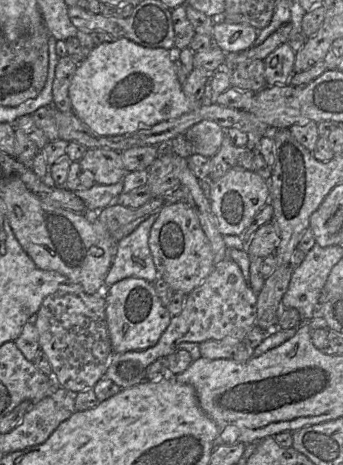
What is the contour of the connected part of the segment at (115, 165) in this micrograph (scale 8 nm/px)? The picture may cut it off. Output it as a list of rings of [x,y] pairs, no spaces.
[[[107,148],[88,149],[79,164],[83,171],[93,174],[97,184],[116,184],[127,174],[121,153]]]

